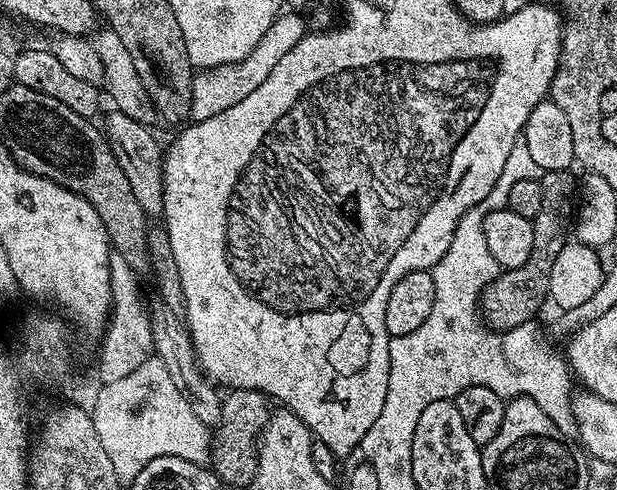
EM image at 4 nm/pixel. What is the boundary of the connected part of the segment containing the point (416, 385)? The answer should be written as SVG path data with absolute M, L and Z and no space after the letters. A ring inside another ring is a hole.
M523 143L510 147L510 156L502 166L502 175L498 175L498 183L490 187L490 195L482 199L470 211L462 215L458 227L454 231L454 239L450 239L450 247L446 255L430 271L434 279L434 307L426 323L410 335L391 338L390 347L390 383L386 387L386 403L382 403L382 412L378 419L374 419L370 431L361 439L359 452L364 452L363 460L369 465L412 465L412 448L414 447L414 427L418 427L418 418L430 403L435 401L451 401L466 387L490 387L494 395L511 399L513 397L529 397L554 419L554 423L566 435L575 434L576 420L572 414L572 398L574 396L574 377L568 367L568 362L560 357L554 350L548 349L544 337L536 326L535 320L522 323L512 330L496 332L489 328L481 316L481 294L493 280L502 272L500 264L490 255L490 247L486 247L486 231L484 230L484 217L490 209L503 209L510 199L510 191L518 179L537 179L542 170L538 163L534 163L530 151Z

